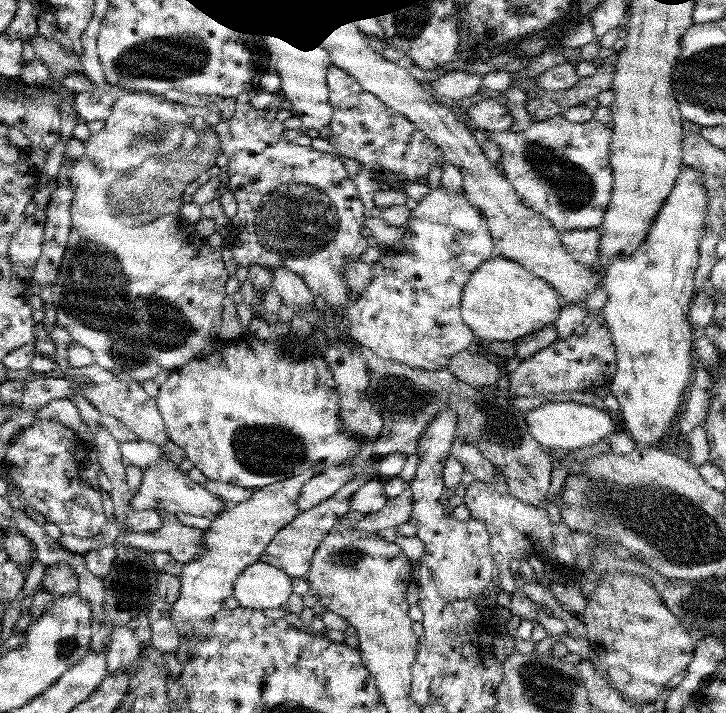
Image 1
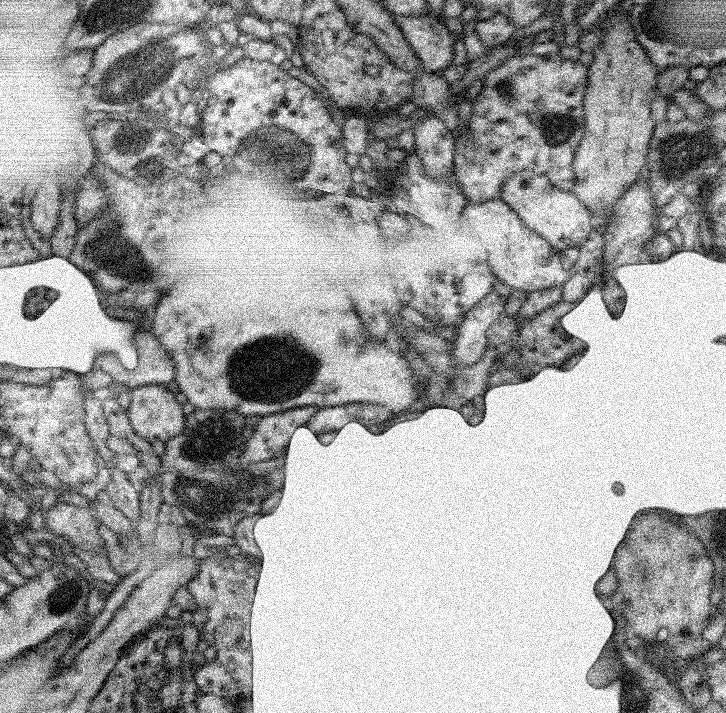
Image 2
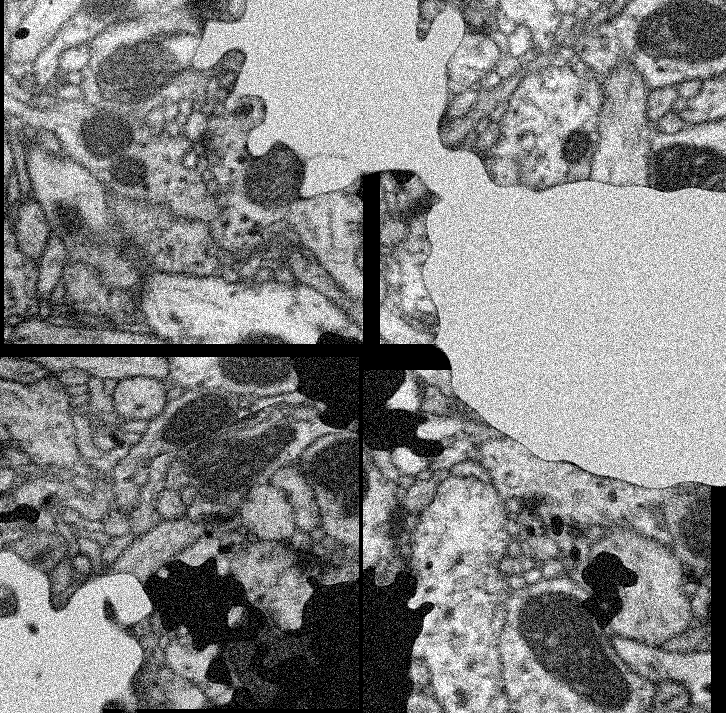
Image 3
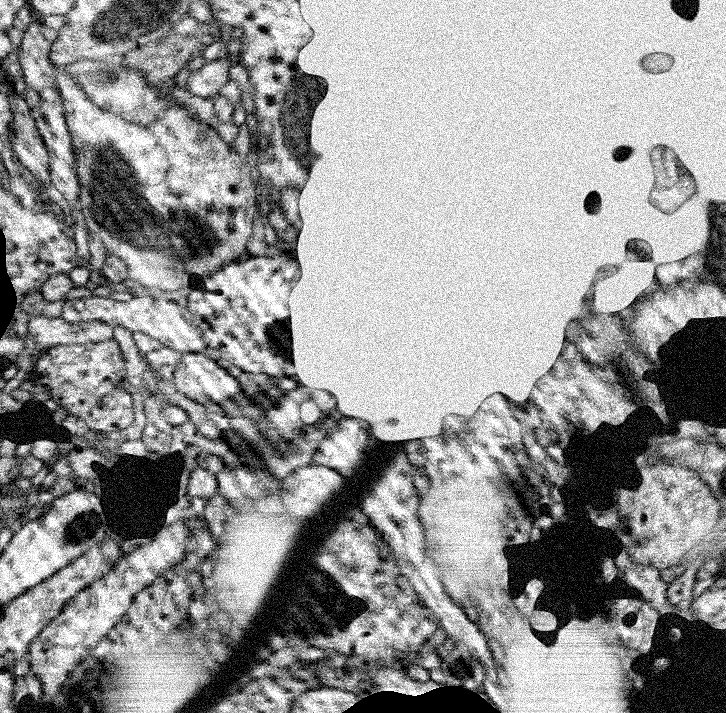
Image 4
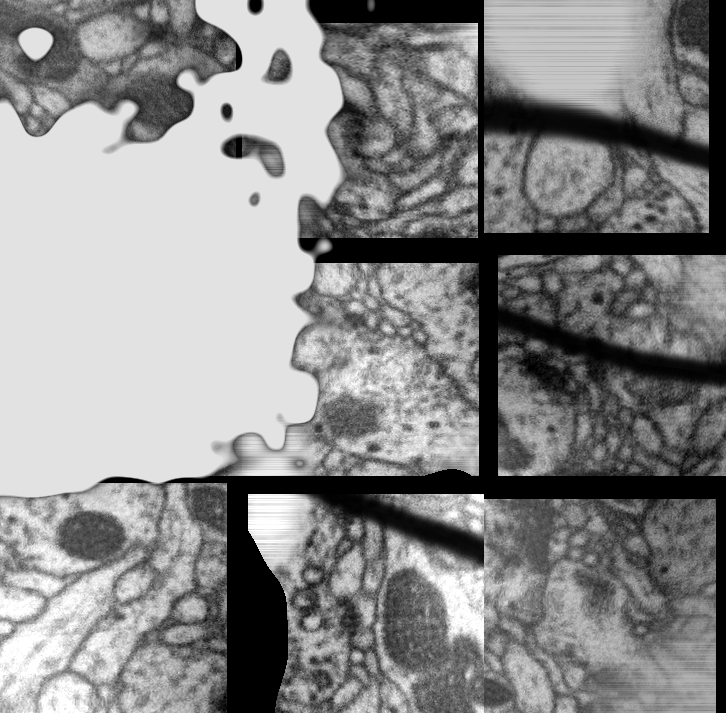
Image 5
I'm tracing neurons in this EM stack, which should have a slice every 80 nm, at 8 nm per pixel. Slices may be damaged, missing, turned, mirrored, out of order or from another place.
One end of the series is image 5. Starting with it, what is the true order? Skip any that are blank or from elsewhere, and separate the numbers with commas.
5, 1, 4, 2, 3

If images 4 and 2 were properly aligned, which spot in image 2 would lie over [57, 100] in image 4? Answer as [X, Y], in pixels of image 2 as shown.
[85, 160]

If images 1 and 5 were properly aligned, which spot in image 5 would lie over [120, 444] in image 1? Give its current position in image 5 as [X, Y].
[423, 113]

